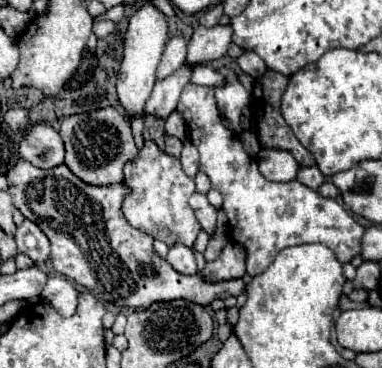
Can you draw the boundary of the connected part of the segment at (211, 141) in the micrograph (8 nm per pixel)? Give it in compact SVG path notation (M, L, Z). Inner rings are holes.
M187 83L177 111L189 125L191 143L199 149L199 169L223 195L223 209L229 217L233 241L247 247L247 273L251 277L263 273L281 249L301 243L323 243L335 251L341 263L349 263L351 257L359 255L359 241L365 229L335 199L325 199L299 181L275 183L265 179L239 137L223 125L211 87Z

